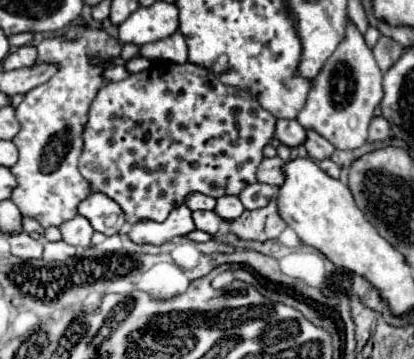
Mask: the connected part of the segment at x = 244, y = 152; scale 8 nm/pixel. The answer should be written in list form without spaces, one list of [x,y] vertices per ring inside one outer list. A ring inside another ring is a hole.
[[[158,63],[146,71],[140,73],[132,73],[122,81],[108,81],[104,87],[100,87],[100,91],[96,93],[96,99],[92,101],[90,109],[88,109],[88,121],[84,125],[84,151],[80,155],[80,173],[84,175],[84,179],[88,179],[92,191],[104,193],[110,199],[114,199],[120,209],[124,211],[128,221],[136,221],[136,219],[152,219],[156,223],[162,223],[172,209],[180,207],[186,203],[186,197],[192,193],[204,193],[210,195],[214,199],[224,197],[224,195],[240,195],[244,187],[254,185],[256,179],[256,171],[260,165],[260,159],[264,159],[264,147],[270,145],[270,141],[274,139],[274,131],[276,131],[276,117],[270,111],[264,111],[264,107],[260,107],[258,99],[250,93],[244,91],[242,87],[232,87],[232,85],[224,85],[220,83],[218,75],[214,71],[208,71],[206,67],[200,67],[196,63]],[[88,163],[96,163],[104,169],[104,173],[92,171],[86,165]]]

